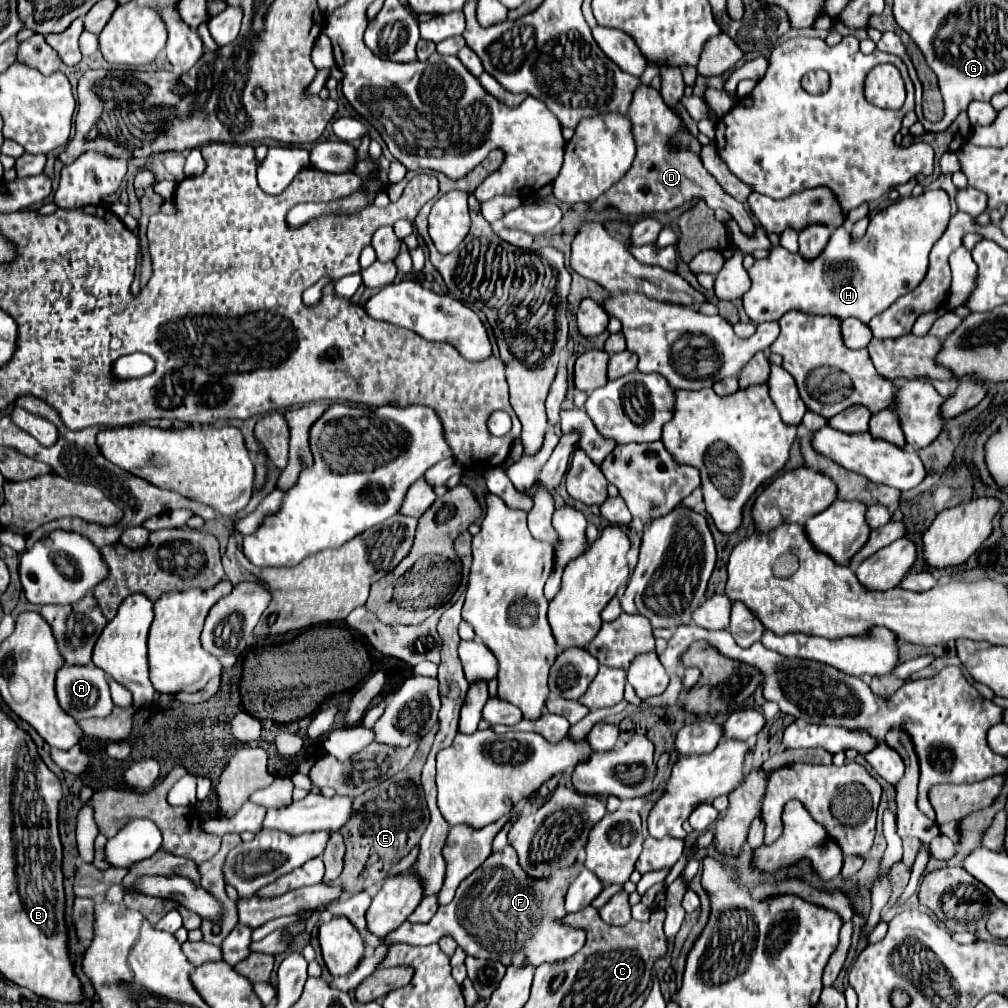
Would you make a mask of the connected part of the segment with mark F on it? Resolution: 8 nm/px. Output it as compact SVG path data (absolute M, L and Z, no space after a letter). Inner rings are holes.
M511 845L505 849L493 853L469 879L465 879L455 899L439 907L435 917L429 923L413 925L405 921L393 935L387 939L377 939L369 935L365 925L365 914L371 903L371 897L361 891L349 899L337 901L329 905L325 911L333 915L345 915L351 919L351 923L359 929L361 937L367 945L379 947L383 943L409 943L409 945L429 945L439 943L441 937L453 937L461 949L465 949L467 955L479 957L479 959L499 959L505 967L523 967L529 963L531 967L539 967L543 963L555 963L569 959L585 945L585 929L575 929L569 925L559 923L567 911L565 911L565 891L573 877L579 871L579 863L575 863L569 869L559 869L551 879L541 883L529 879L525 871L519 867L517 853Z

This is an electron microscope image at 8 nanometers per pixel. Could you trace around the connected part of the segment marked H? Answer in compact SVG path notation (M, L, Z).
M923 191L919 197L905 197L891 203L887 209L877 211L871 217L869 229L861 239L851 239L851 233L843 233L843 227L835 229L825 251L817 259L803 259L799 253L789 253L783 247L773 247L769 257L757 259L749 269L751 289L743 295L745 313L753 323L779 321L787 311L799 309L803 313L831 315L837 319L857 317L869 323L877 313L891 307L899 297L913 291L927 273L927 259L931 247L941 239L951 217L951 203L945 191Z

